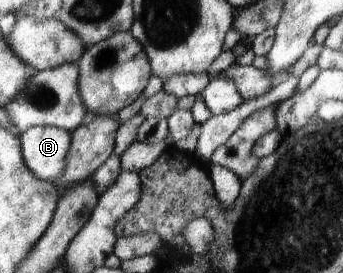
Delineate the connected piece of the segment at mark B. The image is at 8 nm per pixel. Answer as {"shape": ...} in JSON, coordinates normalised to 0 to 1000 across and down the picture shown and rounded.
{"shape":[[[166,462],[93,465],[58,495],[79,604],[120,656],[166,667],[195,619],[216,484]]]}

